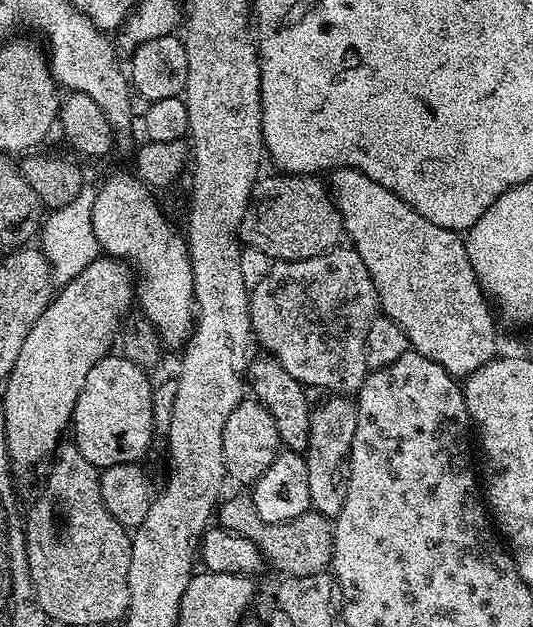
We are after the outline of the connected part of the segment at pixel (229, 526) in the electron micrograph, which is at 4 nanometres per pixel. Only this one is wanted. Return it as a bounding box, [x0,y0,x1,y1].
[216,495,334,576]

